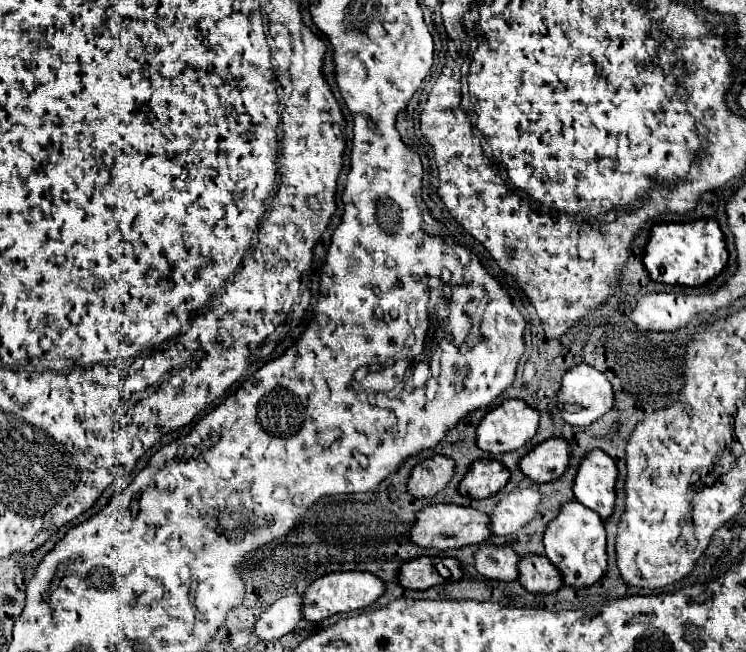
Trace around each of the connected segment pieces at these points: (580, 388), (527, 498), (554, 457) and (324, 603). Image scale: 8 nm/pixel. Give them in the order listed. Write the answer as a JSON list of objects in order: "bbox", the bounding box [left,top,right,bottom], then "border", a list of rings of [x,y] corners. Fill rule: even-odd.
[{"bbox":[559,364,615,426],"border":[[[577,364],[575,368],[571,368],[563,382],[561,382],[561,390],[559,390],[559,410],[565,422],[569,422],[571,426],[589,426],[595,420],[599,420],[603,414],[607,414],[613,408],[615,396],[613,396],[613,386],[611,382],[605,378],[605,374],[601,374],[599,370],[587,366],[587,364]]]},{"bbox":[491,486,543,536],"border":[[[537,486],[517,488],[511,494],[505,494],[491,514],[493,534],[509,536],[511,532],[517,532],[527,522],[531,522],[537,514],[541,498],[543,496]]]},{"bbox":[519,438,571,484],"border":[[[551,438],[541,442],[531,452],[527,452],[521,458],[519,466],[525,476],[543,484],[563,476],[569,468],[569,458],[571,458],[569,442],[563,438]]]},{"bbox":[303,570,385,622],"border":[[[359,570],[331,572],[331,574],[321,576],[307,588],[303,614],[305,614],[305,620],[319,622],[333,614],[345,614],[345,612],[367,608],[367,606],[375,604],[383,594],[385,594],[385,580],[381,580],[379,576],[375,576],[371,572],[359,572]]]}]

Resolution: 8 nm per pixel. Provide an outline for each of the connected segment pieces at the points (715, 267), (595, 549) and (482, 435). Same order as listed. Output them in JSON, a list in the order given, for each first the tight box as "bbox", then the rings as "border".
[{"bbox":[643,218,729,286],"border":[[[701,218],[695,222],[683,224],[655,224],[651,228],[651,240],[645,248],[643,264],[655,282],[665,284],[681,284],[681,286],[705,286],[713,278],[717,278],[727,266],[729,252],[725,244],[725,236],[719,224],[711,218]]]},{"bbox":[543,502,607,588],"border":[[[569,502],[569,506],[561,508],[561,514],[553,522],[549,522],[545,536],[543,536],[543,544],[545,544],[547,558],[561,572],[565,586],[589,588],[607,574],[603,522],[593,510],[581,506],[579,502]]]},{"bbox":[477,400,539,454],"border":[[[505,400],[487,412],[477,426],[477,446],[489,454],[523,448],[537,434],[539,412],[525,400]]]}]

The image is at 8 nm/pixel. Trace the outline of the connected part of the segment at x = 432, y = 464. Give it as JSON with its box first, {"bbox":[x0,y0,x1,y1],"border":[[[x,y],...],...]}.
{"bbox":[409,456,455,498],"border":[[[433,456],[413,468],[409,478],[409,492],[417,498],[431,498],[445,490],[455,476],[455,462],[445,456]]]}

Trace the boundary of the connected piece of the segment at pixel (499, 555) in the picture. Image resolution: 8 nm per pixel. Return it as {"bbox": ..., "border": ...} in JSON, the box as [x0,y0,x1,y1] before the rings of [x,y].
{"bbox":[475,546,519,582],"border":[[[483,546],[475,554],[475,568],[485,578],[513,582],[519,578],[519,556],[509,546]]]}

